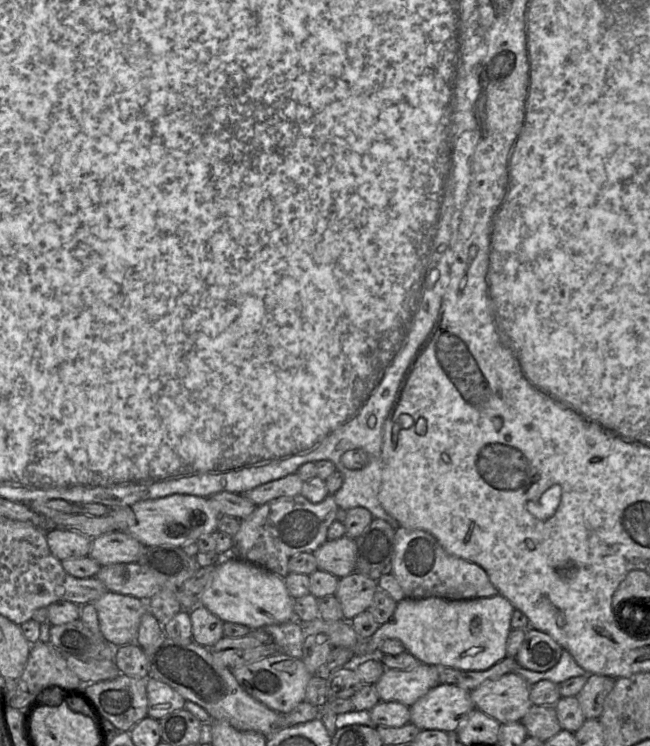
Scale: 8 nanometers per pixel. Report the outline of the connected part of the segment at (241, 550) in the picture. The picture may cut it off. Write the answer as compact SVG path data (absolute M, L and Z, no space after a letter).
M303 495L280 497L274 501L257 506L255 511L241 520L241 526L233 536L233 557L243 559L285 578L289 574L288 562L290 558L300 552L314 552L327 541L328 529L336 520L338 505L334 495L328 495L323 501L313 503Z

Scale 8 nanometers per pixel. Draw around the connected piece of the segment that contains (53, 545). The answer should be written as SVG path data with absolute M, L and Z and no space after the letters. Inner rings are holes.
M54 528L46 532L50 552L60 561L89 555L92 539L78 532Z

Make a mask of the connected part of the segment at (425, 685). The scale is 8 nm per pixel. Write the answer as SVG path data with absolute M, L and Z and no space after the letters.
M420 663L418 666L416 666L415 668L413 668L411 670L386 669L384 671L384 673L382 674L382 676L380 677L380 679L374 684L375 685L375 688L376 688L376 691L378 693L378 696L380 698L380 701L383 701L383 702L399 702L399 703L402 703L402 704L406 705L407 707L410 707L419 698L421 698L426 693L428 693L432 688L436 687L437 685L440 684L440 680L439 680L440 668L451 668L451 667L437 667L435 665L428 665L428 664Z

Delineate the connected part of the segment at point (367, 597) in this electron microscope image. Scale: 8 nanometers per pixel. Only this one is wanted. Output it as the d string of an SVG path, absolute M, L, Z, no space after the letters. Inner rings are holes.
M353 572L339 579L335 596L341 604L343 620L350 622L355 616L369 609L378 589L377 581Z

